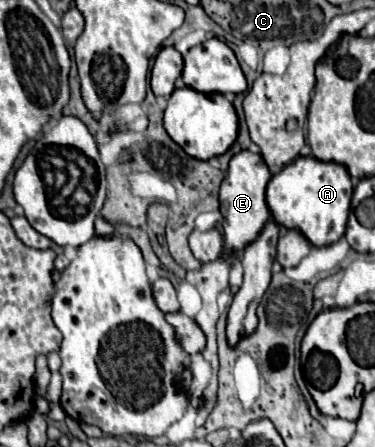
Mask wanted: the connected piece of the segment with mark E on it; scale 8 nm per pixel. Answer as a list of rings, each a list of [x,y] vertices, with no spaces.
[[[240,150],[230,158],[228,172],[220,188],[220,212],[224,216],[224,248],[228,252],[240,252],[240,248],[244,248],[248,240],[254,240],[256,232],[260,232],[260,228],[264,228],[264,224],[272,218],[266,204],[266,184],[270,176],[272,174],[262,154]]]

